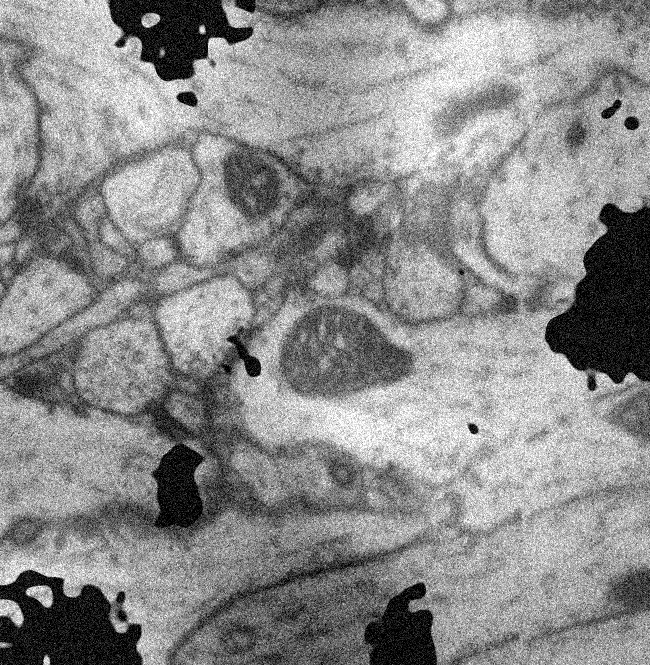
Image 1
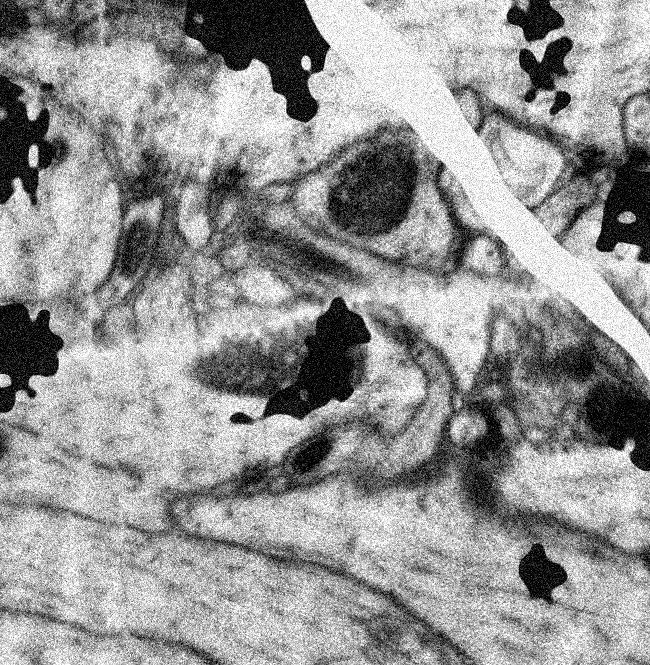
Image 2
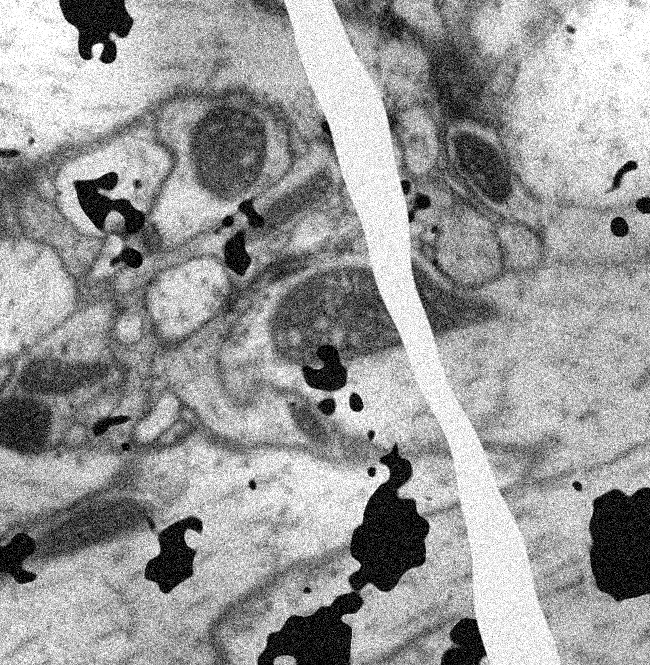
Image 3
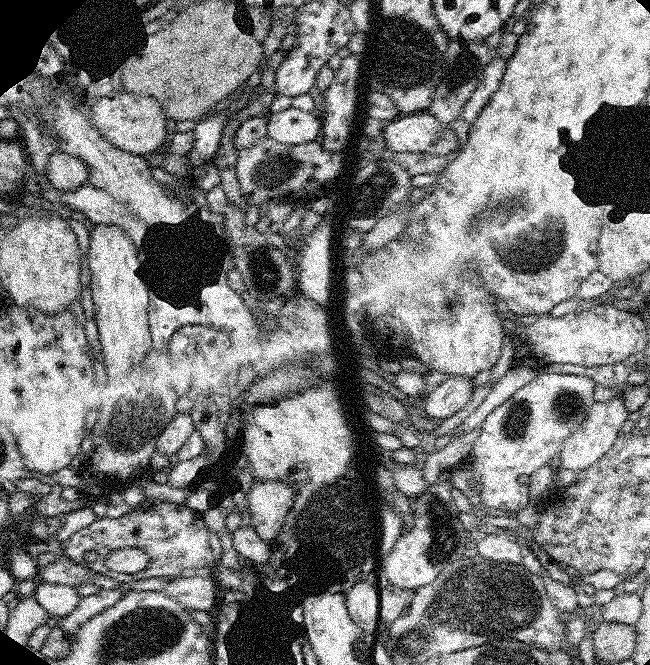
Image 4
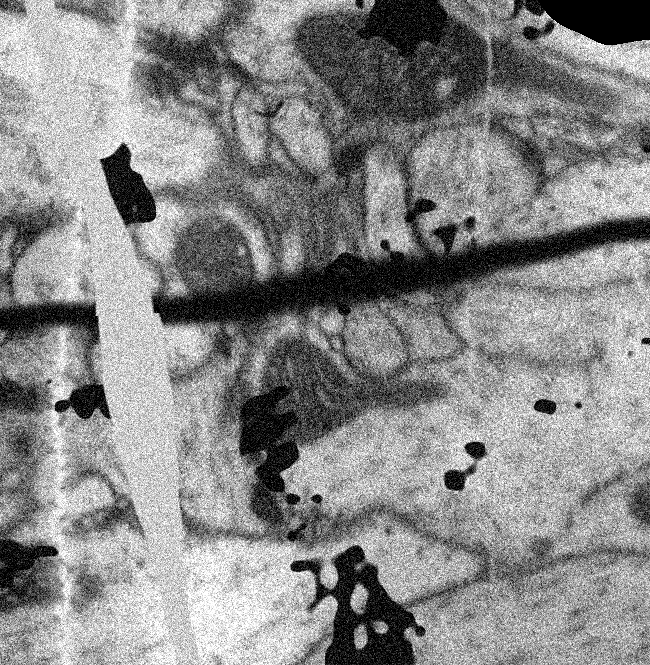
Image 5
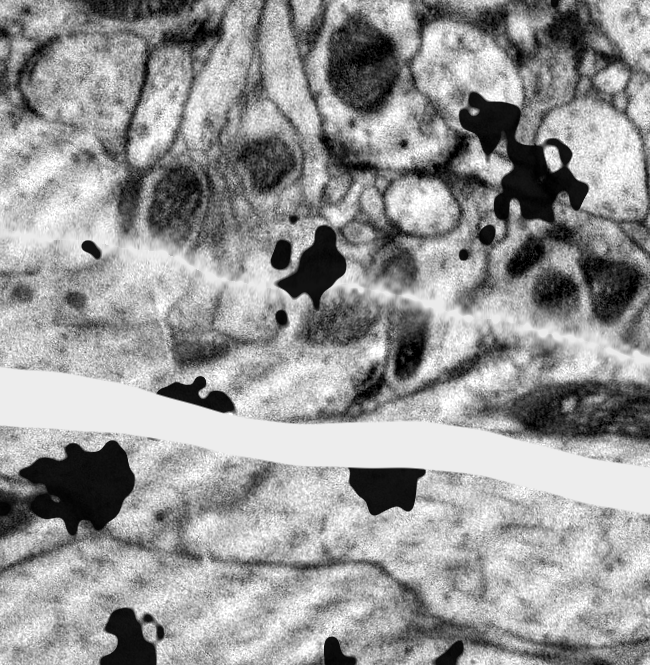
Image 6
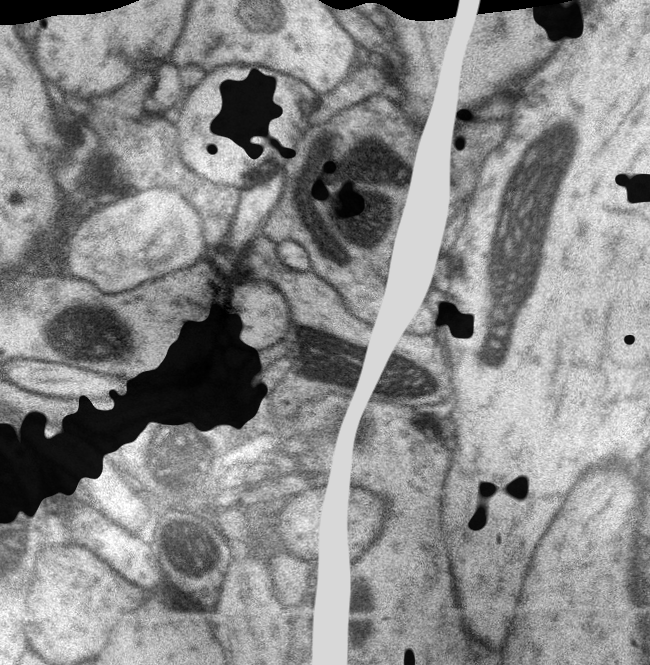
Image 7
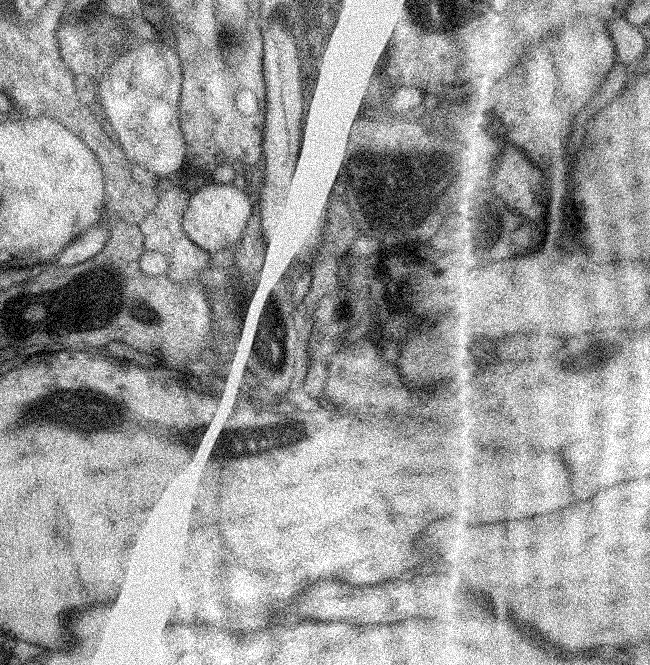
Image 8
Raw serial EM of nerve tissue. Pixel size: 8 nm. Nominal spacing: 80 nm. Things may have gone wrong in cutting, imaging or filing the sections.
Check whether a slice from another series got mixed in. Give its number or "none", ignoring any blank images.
4

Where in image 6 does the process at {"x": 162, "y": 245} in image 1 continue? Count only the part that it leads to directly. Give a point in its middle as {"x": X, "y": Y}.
{"x": 477, "y": 160}

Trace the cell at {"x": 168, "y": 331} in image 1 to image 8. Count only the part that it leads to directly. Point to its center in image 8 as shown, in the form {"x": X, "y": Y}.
{"x": 214, "y": 216}

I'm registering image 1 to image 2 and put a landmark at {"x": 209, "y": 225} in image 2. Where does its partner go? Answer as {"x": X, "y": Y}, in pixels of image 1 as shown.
{"x": 370, "y": 218}

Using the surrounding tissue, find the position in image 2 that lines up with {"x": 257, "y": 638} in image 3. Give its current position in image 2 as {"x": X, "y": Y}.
{"x": 385, "y": 656}

